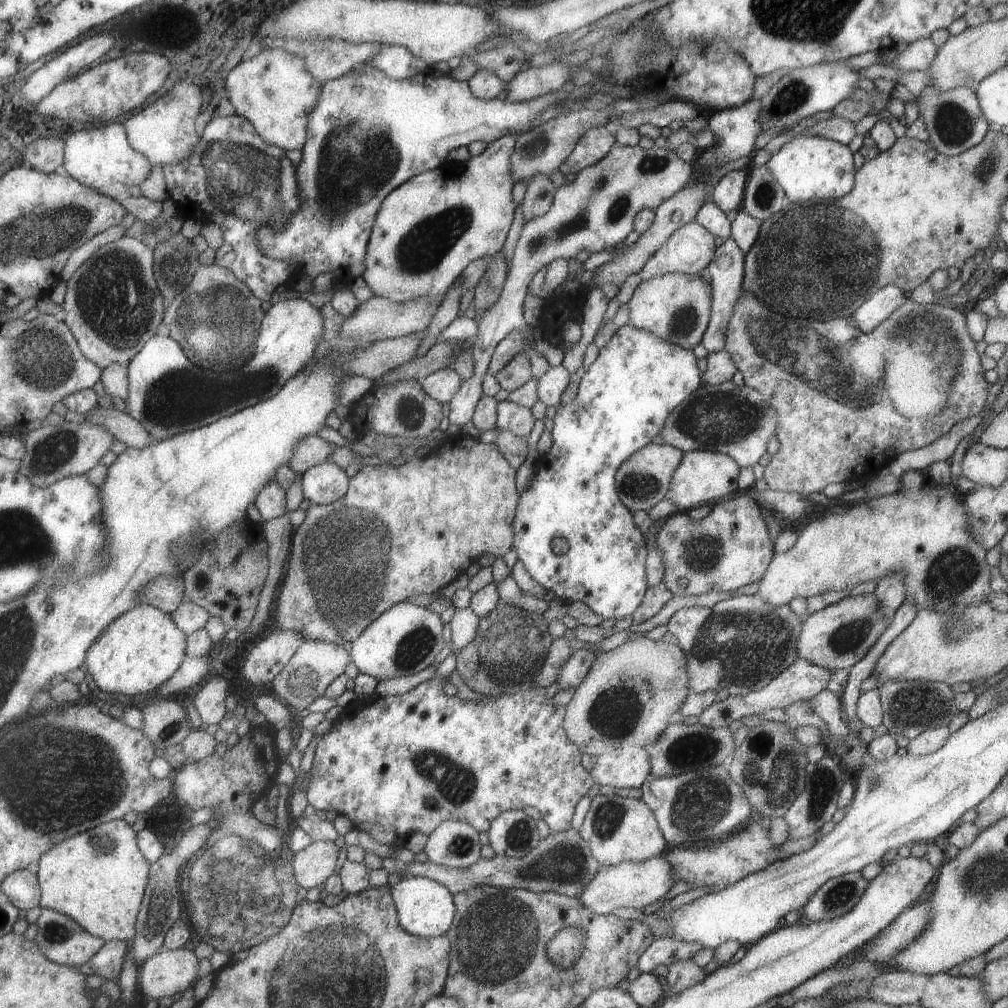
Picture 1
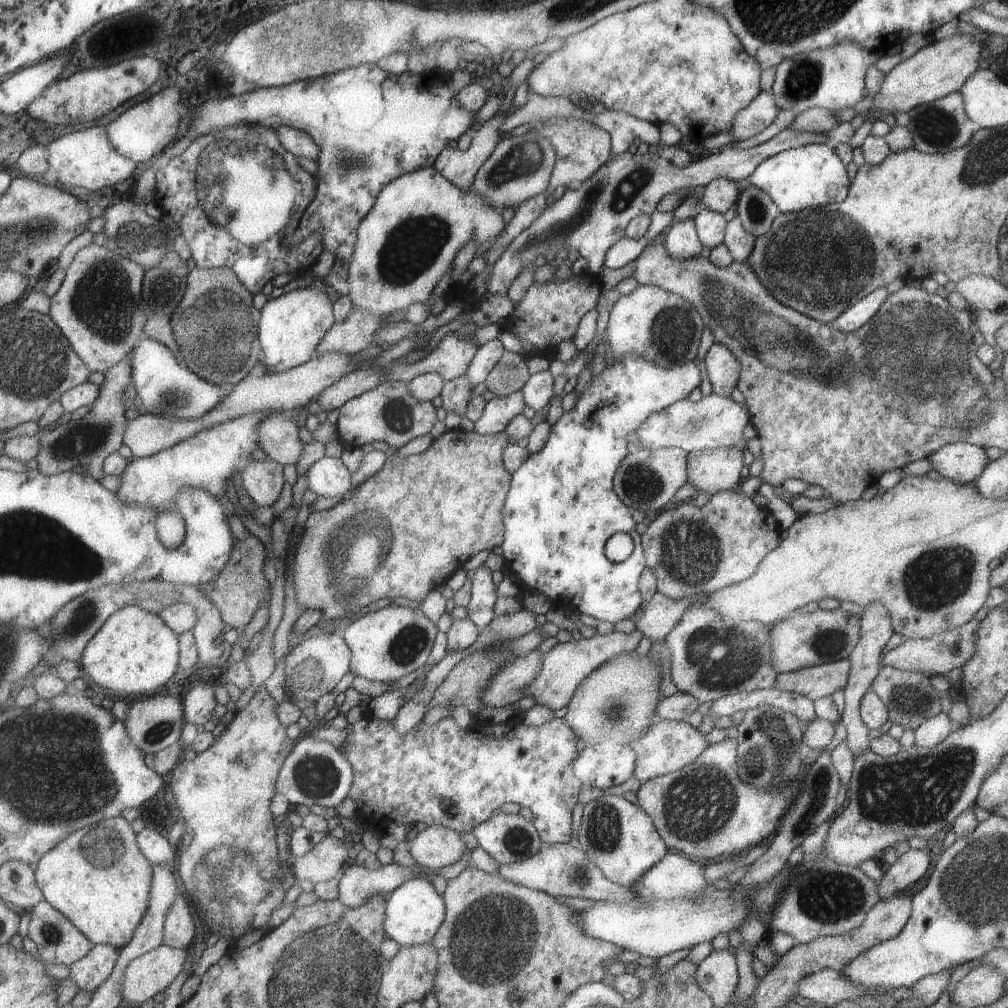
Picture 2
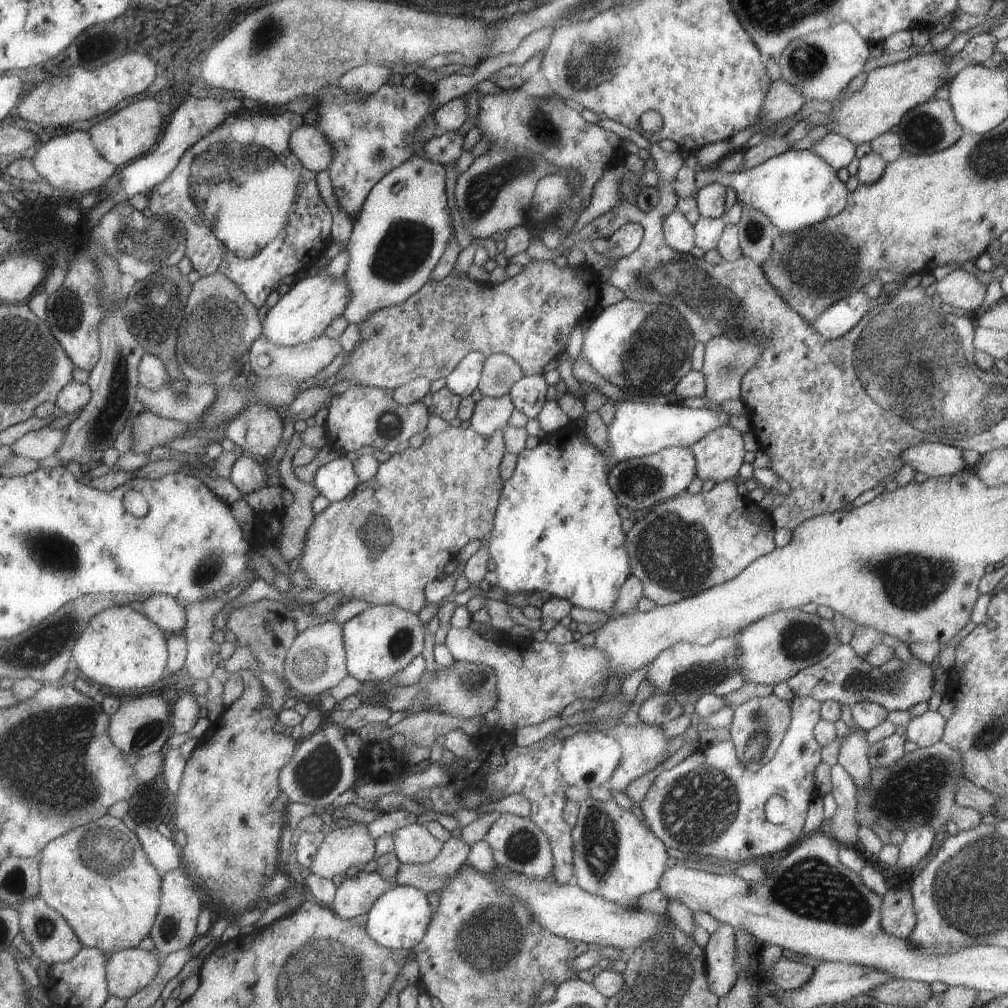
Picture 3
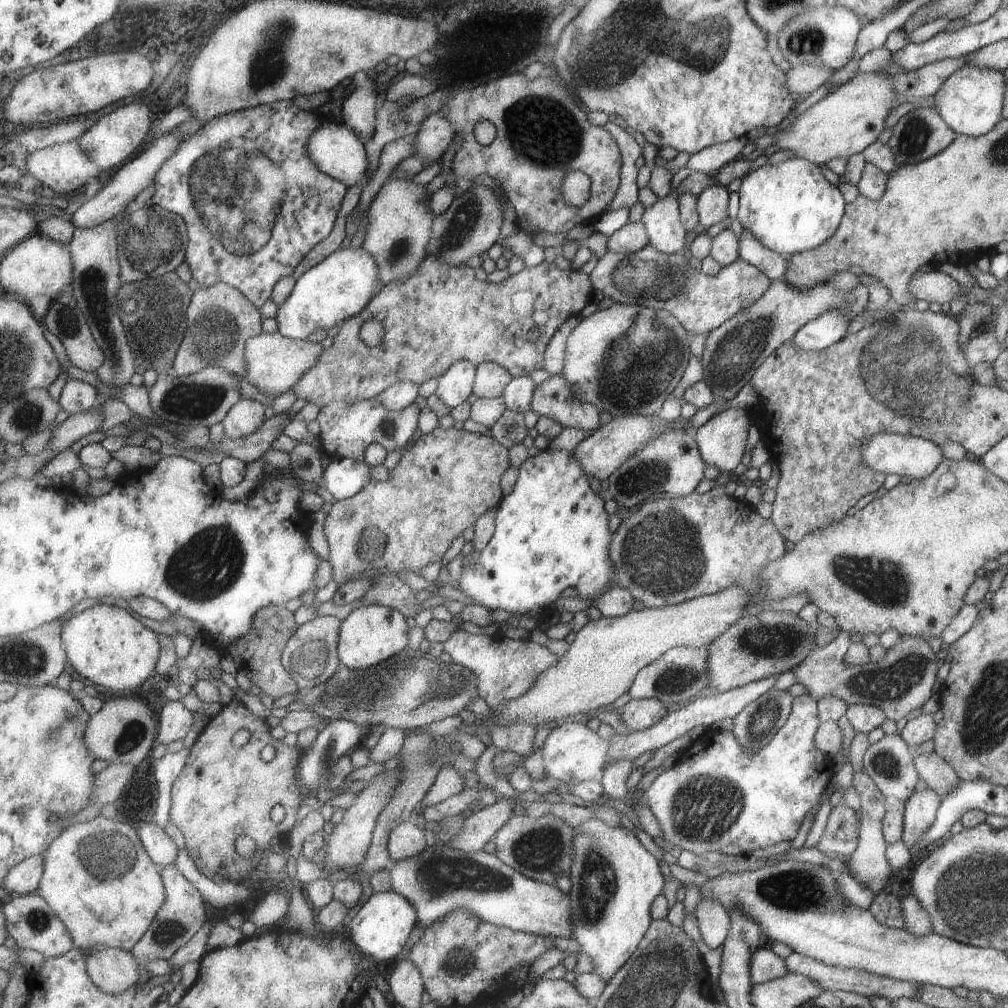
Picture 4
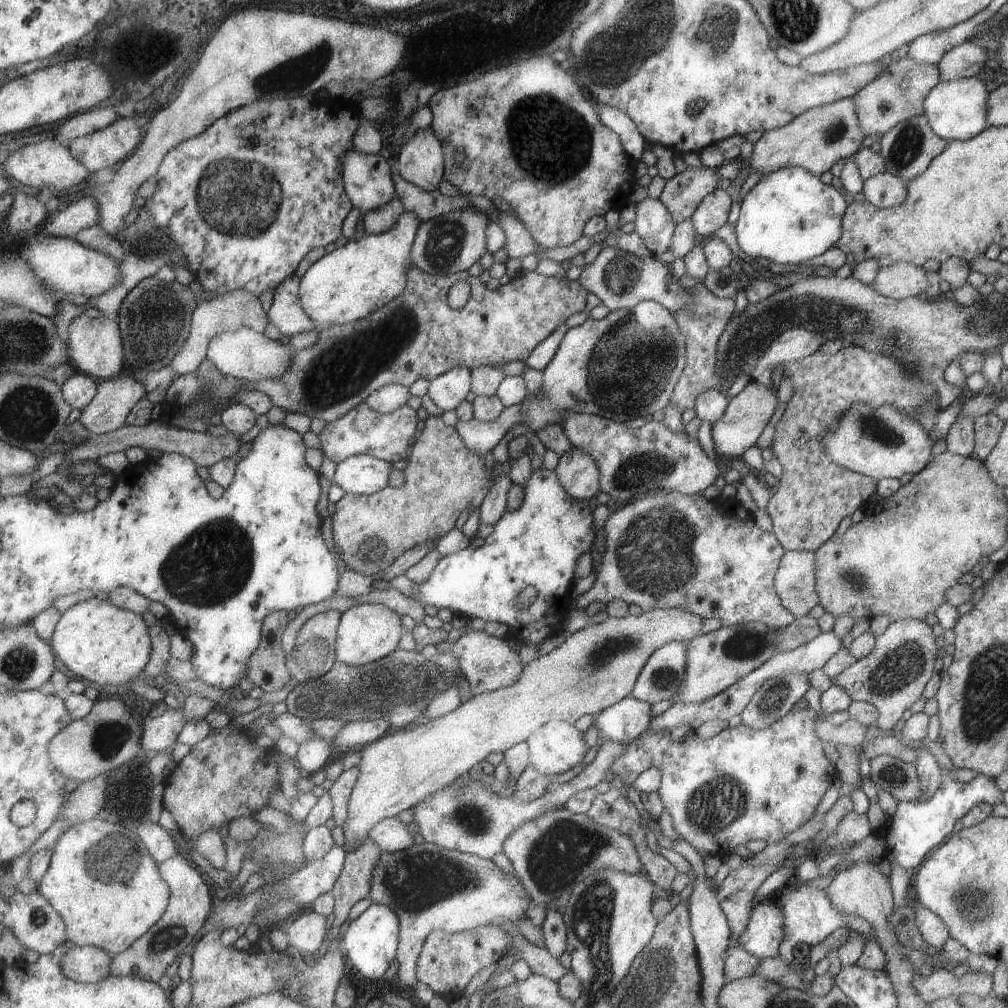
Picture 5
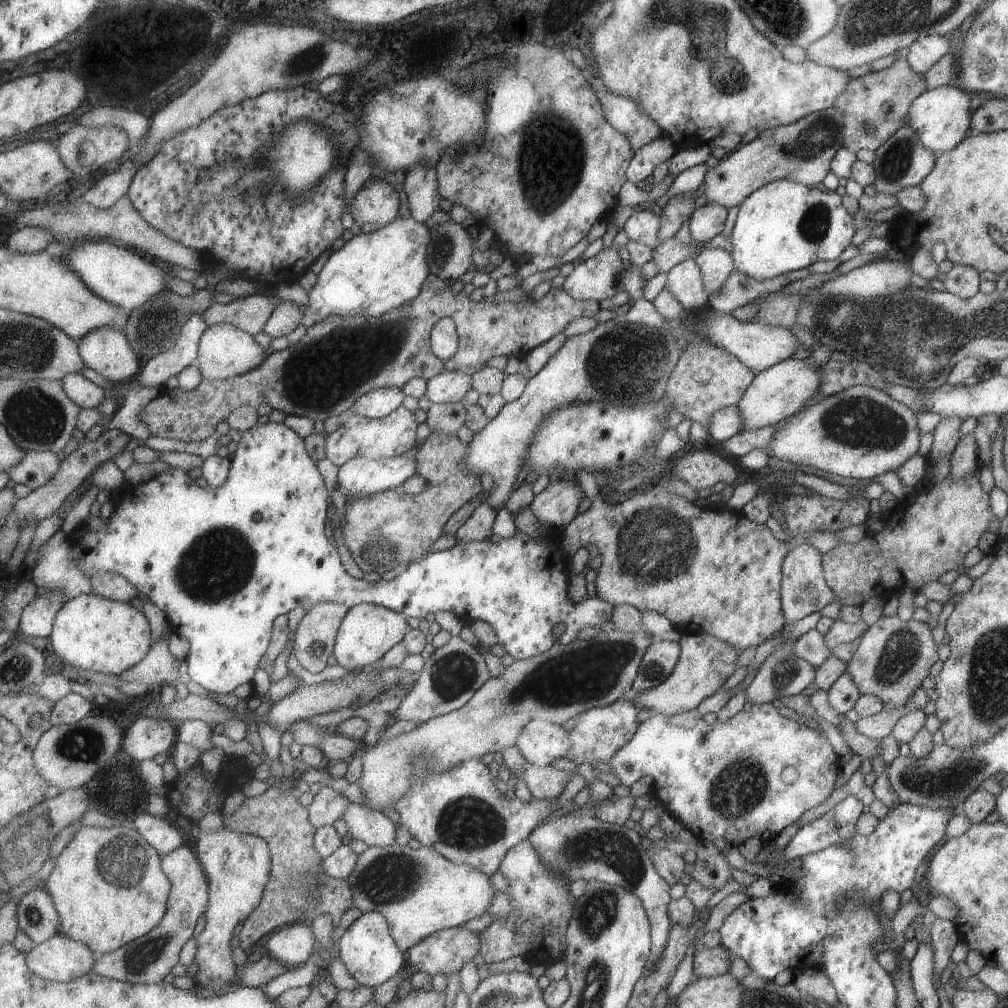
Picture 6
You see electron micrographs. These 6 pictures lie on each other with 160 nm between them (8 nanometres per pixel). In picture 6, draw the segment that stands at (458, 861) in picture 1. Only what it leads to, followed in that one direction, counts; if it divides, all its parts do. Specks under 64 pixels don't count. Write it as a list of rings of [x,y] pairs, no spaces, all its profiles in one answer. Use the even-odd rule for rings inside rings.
[[[351,803],[343,820],[351,836],[361,839],[368,846],[386,847],[397,842],[395,822],[381,811]]]

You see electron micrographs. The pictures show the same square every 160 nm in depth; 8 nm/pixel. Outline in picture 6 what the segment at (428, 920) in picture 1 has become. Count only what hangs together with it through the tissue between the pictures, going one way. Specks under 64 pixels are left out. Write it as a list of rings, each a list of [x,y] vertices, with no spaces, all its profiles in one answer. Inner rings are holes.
[[[363,913],[343,934],[338,943],[338,952],[352,976],[363,986],[373,988],[387,982],[405,966],[405,954],[392,935],[392,926],[384,914]]]

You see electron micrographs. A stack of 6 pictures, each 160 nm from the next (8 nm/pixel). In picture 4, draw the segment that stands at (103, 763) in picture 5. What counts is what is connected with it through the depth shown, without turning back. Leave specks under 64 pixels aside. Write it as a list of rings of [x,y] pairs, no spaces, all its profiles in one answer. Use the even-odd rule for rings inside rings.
[[[113,698],[105,702],[101,712],[91,715],[85,744],[93,752],[95,760],[102,760],[112,764],[141,764],[150,758],[157,746],[159,734],[159,720],[157,714],[151,710],[149,702],[143,698]]]

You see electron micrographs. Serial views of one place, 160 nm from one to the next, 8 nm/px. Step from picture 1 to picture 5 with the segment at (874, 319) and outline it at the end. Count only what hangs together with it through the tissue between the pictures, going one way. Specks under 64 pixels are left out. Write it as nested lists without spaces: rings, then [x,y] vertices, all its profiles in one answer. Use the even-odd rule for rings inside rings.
[[[803,327],[787,329],[771,340],[768,349],[762,354],[750,372],[749,378],[761,386],[770,384],[770,366],[783,361],[797,360],[819,349],[827,341],[824,335],[805,330]]]

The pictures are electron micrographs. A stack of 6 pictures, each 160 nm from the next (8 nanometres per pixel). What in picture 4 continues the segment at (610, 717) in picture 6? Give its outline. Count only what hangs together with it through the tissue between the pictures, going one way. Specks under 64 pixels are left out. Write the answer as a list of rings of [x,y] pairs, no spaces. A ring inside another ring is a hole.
[[[630,699],[622,706],[619,718],[625,726],[640,731],[659,722],[666,714],[667,709],[657,699]]]

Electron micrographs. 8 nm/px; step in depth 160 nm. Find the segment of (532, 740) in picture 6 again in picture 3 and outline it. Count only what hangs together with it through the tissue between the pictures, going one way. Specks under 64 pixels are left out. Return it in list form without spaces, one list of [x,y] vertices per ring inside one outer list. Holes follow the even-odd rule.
[[[597,730],[593,732],[577,732],[571,737],[565,737],[562,741],[564,743],[557,764],[565,782],[576,788],[584,787],[589,790],[600,784],[606,786],[620,759],[621,750],[619,744],[609,735]]]

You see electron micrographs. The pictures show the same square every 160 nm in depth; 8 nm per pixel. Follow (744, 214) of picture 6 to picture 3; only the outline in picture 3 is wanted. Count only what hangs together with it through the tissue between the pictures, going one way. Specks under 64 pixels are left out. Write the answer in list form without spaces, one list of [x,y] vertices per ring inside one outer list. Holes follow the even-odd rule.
[[[789,148],[738,173],[722,173],[717,167],[696,170],[695,191],[713,182],[731,186],[736,192],[737,202],[741,206],[752,206],[764,214],[779,234],[796,233],[824,218],[834,217],[843,210],[849,194],[845,183],[837,177],[836,171],[809,149]]]

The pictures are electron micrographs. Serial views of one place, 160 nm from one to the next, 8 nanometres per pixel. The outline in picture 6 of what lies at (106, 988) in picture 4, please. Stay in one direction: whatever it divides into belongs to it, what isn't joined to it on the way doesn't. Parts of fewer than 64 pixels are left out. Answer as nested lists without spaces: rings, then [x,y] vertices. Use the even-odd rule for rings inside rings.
[[[62,932],[26,954],[28,967],[38,977],[63,983],[89,974],[96,959],[89,945]]]

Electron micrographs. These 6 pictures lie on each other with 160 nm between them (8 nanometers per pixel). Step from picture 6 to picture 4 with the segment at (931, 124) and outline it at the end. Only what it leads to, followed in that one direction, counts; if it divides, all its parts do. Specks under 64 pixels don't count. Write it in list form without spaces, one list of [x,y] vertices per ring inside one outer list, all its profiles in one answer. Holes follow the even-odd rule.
[[[963,65],[955,70],[937,88],[933,96],[933,108],[941,116],[950,130],[955,134],[979,137],[986,134],[1001,119],[1003,105],[1003,86],[1005,78],[1001,71],[989,70],[987,67],[977,65]]]

